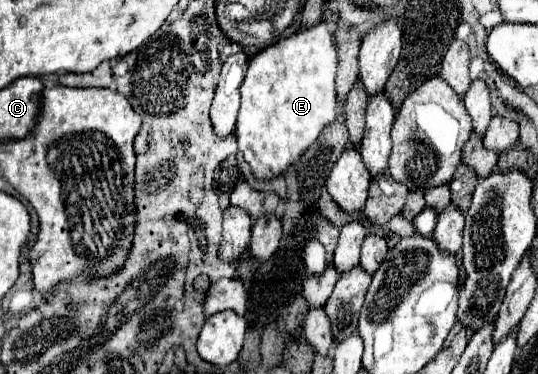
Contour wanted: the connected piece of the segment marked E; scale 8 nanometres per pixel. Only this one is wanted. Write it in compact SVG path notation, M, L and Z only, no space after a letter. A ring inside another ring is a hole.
M326 20L300 28L286 40L280 40L250 58L240 88L242 104L236 122L236 138L238 148L256 178L266 180L284 174L286 168L298 162L308 146L320 136L324 126L334 122L336 68L336 42Z

